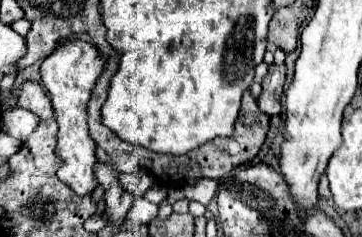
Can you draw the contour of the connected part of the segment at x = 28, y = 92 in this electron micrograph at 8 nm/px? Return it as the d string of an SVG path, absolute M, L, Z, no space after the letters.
M25 81L21 85L19 99L23 99L21 105L29 107L35 115L39 115L39 119L49 119L53 115L51 101L47 99L45 91L41 89L41 85L37 85L37 81Z

